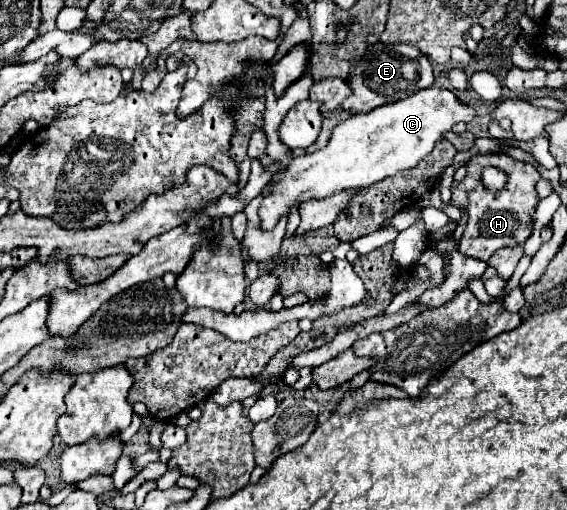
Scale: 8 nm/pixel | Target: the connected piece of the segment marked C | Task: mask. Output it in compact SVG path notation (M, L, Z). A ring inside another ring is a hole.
M437 86L415 92L413 96L383 104L367 114L353 114L339 126L335 126L331 140L325 148L297 156L287 164L279 182L273 184L269 196L263 198L259 208L261 230L275 228L279 218L289 216L293 206L307 200L323 200L347 188L365 188L383 178L395 176L401 170L415 168L433 150L435 142L443 138L455 122L469 124L475 116L475 106L461 104L451 90Z

